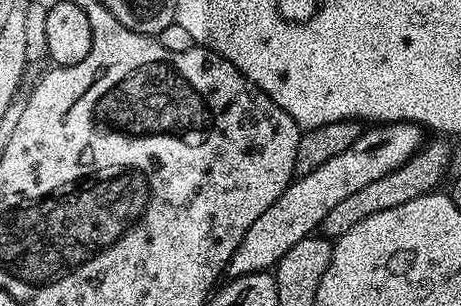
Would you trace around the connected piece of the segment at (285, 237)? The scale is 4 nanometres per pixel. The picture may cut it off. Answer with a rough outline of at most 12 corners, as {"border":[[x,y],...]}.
{"border":[[384,122],[249,224],[231,278],[270,271],[336,204],[389,176],[424,127]]}

